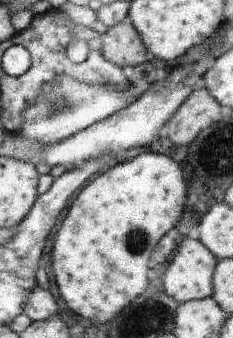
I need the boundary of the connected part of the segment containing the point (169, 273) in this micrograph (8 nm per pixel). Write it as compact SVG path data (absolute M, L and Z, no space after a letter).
M180 239L176 256L164 268L164 291L179 304L210 298L213 294L213 273L217 257L200 240Z

